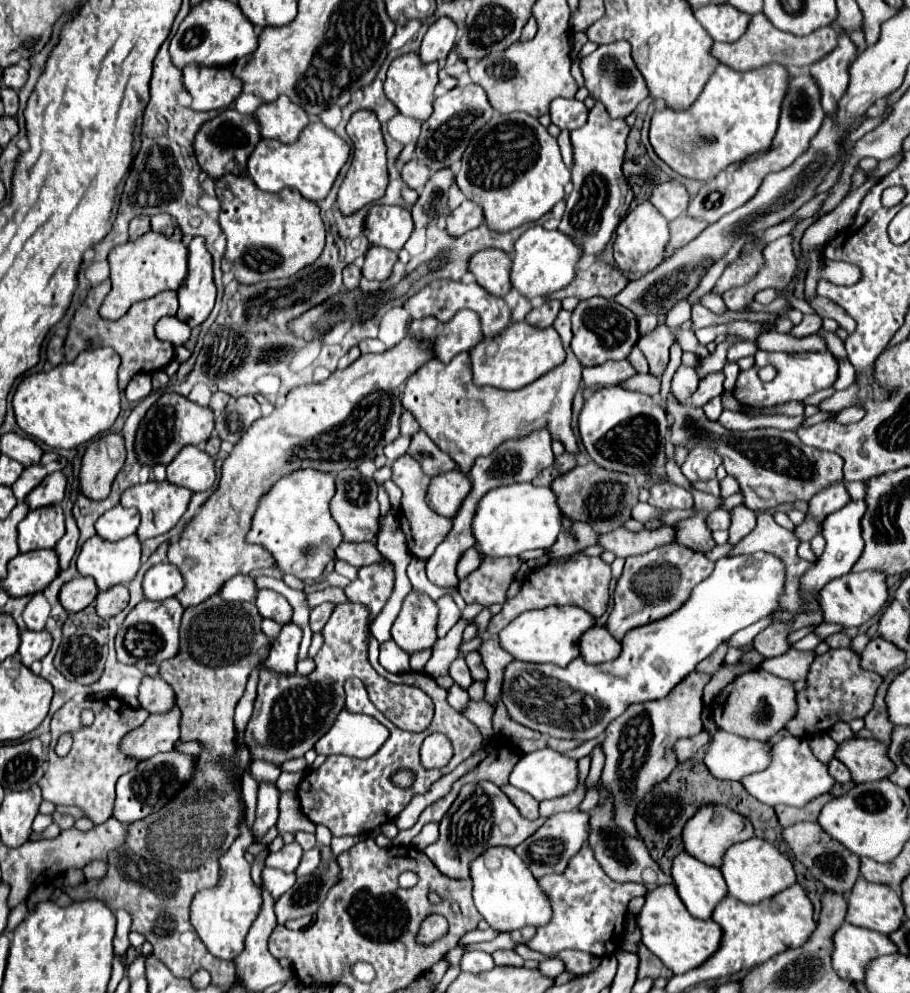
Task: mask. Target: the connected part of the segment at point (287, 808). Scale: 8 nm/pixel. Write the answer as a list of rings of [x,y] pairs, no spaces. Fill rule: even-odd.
[[[281,792],[279,796],[279,820],[277,820],[279,832],[295,832],[295,830],[305,830],[305,832],[315,832],[316,826],[311,820],[305,820],[299,812],[299,800],[297,794],[293,792]]]

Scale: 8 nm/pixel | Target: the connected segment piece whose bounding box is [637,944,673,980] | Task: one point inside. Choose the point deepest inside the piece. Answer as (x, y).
(651, 967)

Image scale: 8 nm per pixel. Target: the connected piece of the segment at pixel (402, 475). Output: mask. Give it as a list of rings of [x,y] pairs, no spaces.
[[[401,456],[393,462],[391,466],[393,470],[393,482],[403,490],[403,498],[401,498],[401,514],[399,514],[399,524],[401,524],[401,530],[407,538],[407,546],[409,546],[409,552],[421,560],[427,560],[435,548],[441,544],[441,540],[445,540],[445,536],[449,534],[449,528],[453,528],[451,520],[449,518],[443,518],[439,516],[437,512],[433,512],[427,502],[425,502],[425,494],[427,494],[427,484],[429,484],[429,478],[421,472],[421,466],[409,456]]]

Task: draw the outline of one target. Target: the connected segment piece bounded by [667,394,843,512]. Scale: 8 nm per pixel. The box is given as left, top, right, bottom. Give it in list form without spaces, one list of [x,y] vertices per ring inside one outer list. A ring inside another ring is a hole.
[[[675,396],[667,398],[667,412],[673,418],[671,442],[673,446],[685,444],[687,450],[695,446],[713,448],[721,458],[729,476],[733,476],[743,494],[743,506],[753,512],[769,510],[783,502],[811,500],[819,490],[827,488],[831,482],[843,478],[843,460],[835,452],[821,452],[801,444],[795,432],[783,432],[777,428],[759,428],[749,432],[733,432],[723,428],[719,422],[709,420],[703,408],[693,408],[693,404],[681,404]]]

